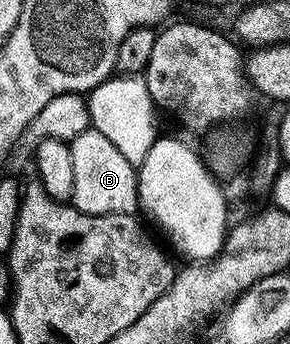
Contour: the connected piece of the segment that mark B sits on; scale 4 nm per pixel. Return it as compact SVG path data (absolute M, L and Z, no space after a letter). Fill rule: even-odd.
M89 127L70 141L74 187L72 205L89 215L135 214L139 208L137 168L103 133Z

